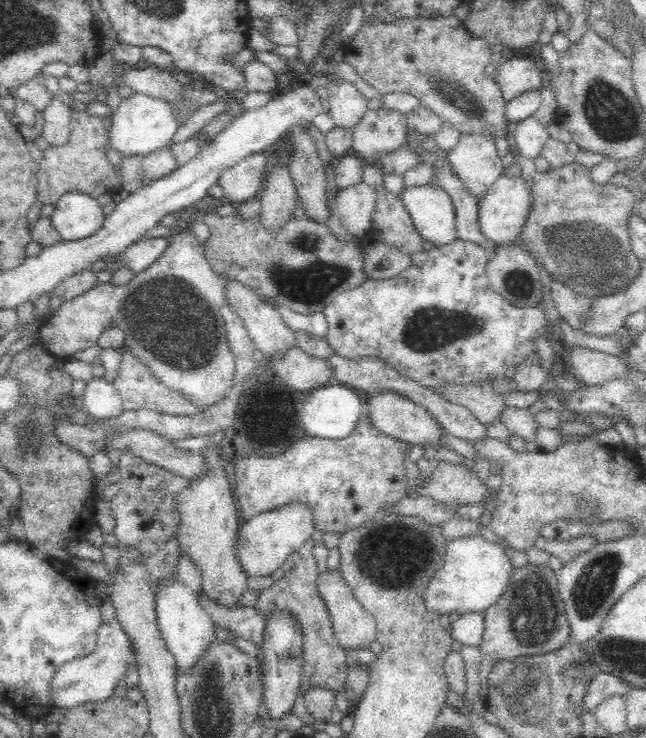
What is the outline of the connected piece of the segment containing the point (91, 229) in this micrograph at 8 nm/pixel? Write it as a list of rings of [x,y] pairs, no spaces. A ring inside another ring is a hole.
[[[64,192],[54,202],[54,211],[49,219],[52,227],[60,233],[62,241],[75,241],[92,236],[102,226],[105,217],[95,198],[83,192]]]

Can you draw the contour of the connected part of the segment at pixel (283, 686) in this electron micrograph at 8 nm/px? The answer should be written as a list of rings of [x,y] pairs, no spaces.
[[[273,612],[267,620],[263,639],[263,654],[261,655],[263,657],[262,714],[266,718],[278,722],[287,713],[292,712],[293,704],[298,701],[297,692],[300,684],[300,666],[302,666],[300,627],[286,613]]]

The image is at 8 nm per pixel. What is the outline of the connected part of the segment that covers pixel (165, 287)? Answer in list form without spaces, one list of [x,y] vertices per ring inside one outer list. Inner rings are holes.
[[[194,220],[182,228],[174,230],[164,254],[151,264],[148,270],[136,274],[125,286],[98,283],[82,296],[70,302],[63,302],[57,313],[46,319],[38,332],[42,335],[41,344],[58,359],[73,358],[74,353],[85,351],[97,345],[97,338],[109,324],[114,323],[126,336],[126,348],[132,349],[152,372],[166,386],[181,392],[199,411],[222,402],[235,385],[235,361],[227,344],[225,323],[220,306],[225,300],[226,288],[211,268],[205,255],[202,241],[194,236]]]

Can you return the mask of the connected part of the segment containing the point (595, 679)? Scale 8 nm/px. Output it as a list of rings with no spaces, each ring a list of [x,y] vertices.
[[[600,670],[592,674],[581,697],[581,706],[588,714],[609,696],[624,696],[629,686],[610,673]]]

